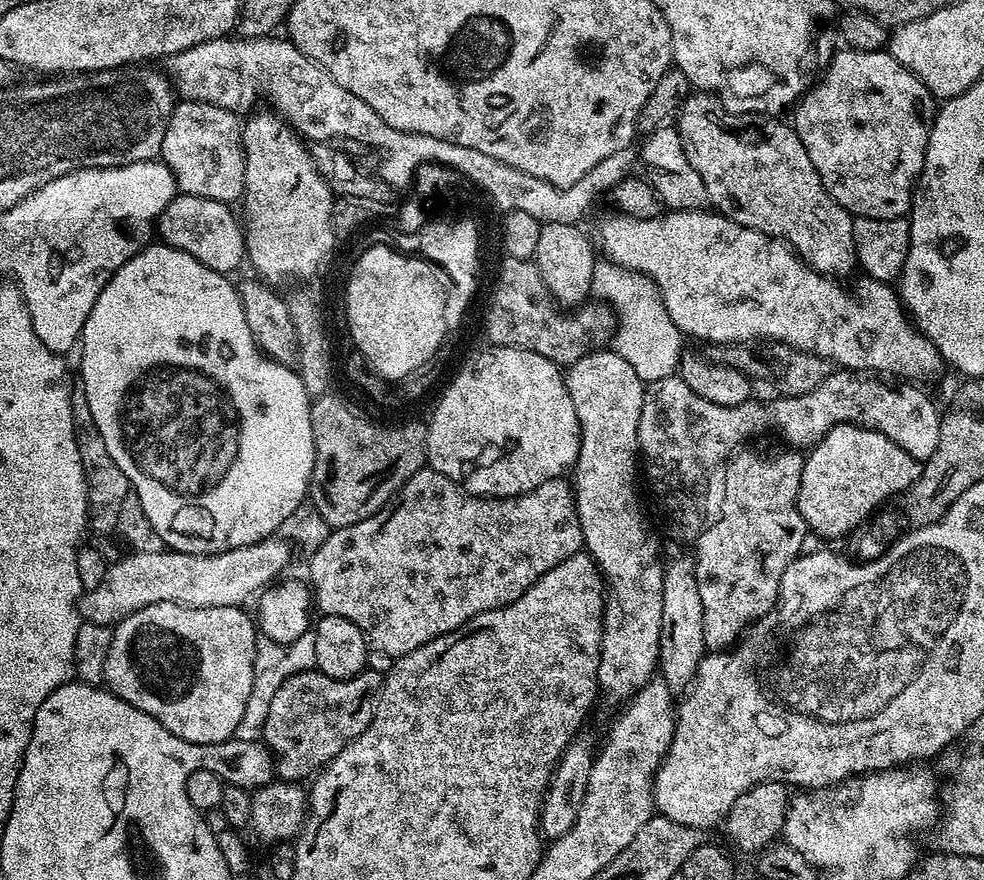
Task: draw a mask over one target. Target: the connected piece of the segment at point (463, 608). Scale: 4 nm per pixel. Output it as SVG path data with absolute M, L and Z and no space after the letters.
M430 466L419 468L416 473L410 477L402 487L396 491L388 503L384 504L370 518L362 522L354 522L345 528L338 528L329 531L326 542L318 546L311 553L312 561L308 564L307 583L310 585L310 591L315 607L326 616L341 616L350 618L354 626L358 626L364 631L364 637L367 638L369 645L380 652L385 652L388 658L405 656L410 654L410 650L418 650L426 642L438 638L442 634L452 632L460 628L470 618L482 614L486 610L495 608L505 608L510 602L514 602L527 588L534 586L546 570L558 566L570 554L581 551L584 535L582 526L578 522L578 510L576 509L576 497L571 483L567 484L567 479L547 480L542 482L534 490L530 490L521 496L470 496L460 485L455 484L450 478L446 478L440 472L435 472Z

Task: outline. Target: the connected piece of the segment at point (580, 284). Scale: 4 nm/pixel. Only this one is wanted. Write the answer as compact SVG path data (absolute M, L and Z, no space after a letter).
M562 222L540 225L534 263L542 274L542 282L547 286L553 300L564 306L579 306L589 299L592 292L598 252L593 241L592 244L588 241L588 236L582 229L583 227Z

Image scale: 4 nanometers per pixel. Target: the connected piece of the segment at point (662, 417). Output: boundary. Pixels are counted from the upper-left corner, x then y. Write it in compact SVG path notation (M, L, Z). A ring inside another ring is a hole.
M836 370L817 388L804 394L777 395L776 400L764 405L756 398L749 398L738 406L718 406L706 402L706 398L698 398L678 374L649 383L642 402L642 418L638 418L638 452L665 530L676 540L695 541L706 524L700 513L704 475L711 468L719 469L763 428L776 428L777 434L788 443L785 445L808 450L834 426L853 424L880 432L890 442L902 446L910 458L928 460L938 450L942 412L920 388L923 387L912 382L889 382L872 374Z

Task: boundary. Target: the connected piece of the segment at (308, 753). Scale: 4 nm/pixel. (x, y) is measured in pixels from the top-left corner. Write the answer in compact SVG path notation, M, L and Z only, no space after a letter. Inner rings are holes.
M315 670L299 672L278 686L278 694L274 694L270 702L270 714L266 714L262 740L274 757L275 775L281 781L300 782L303 776L311 777L321 766L329 764L354 738L358 738L366 726L370 726L376 701L380 699L380 688L384 685L384 676L372 671L359 672L349 680L335 680Z

